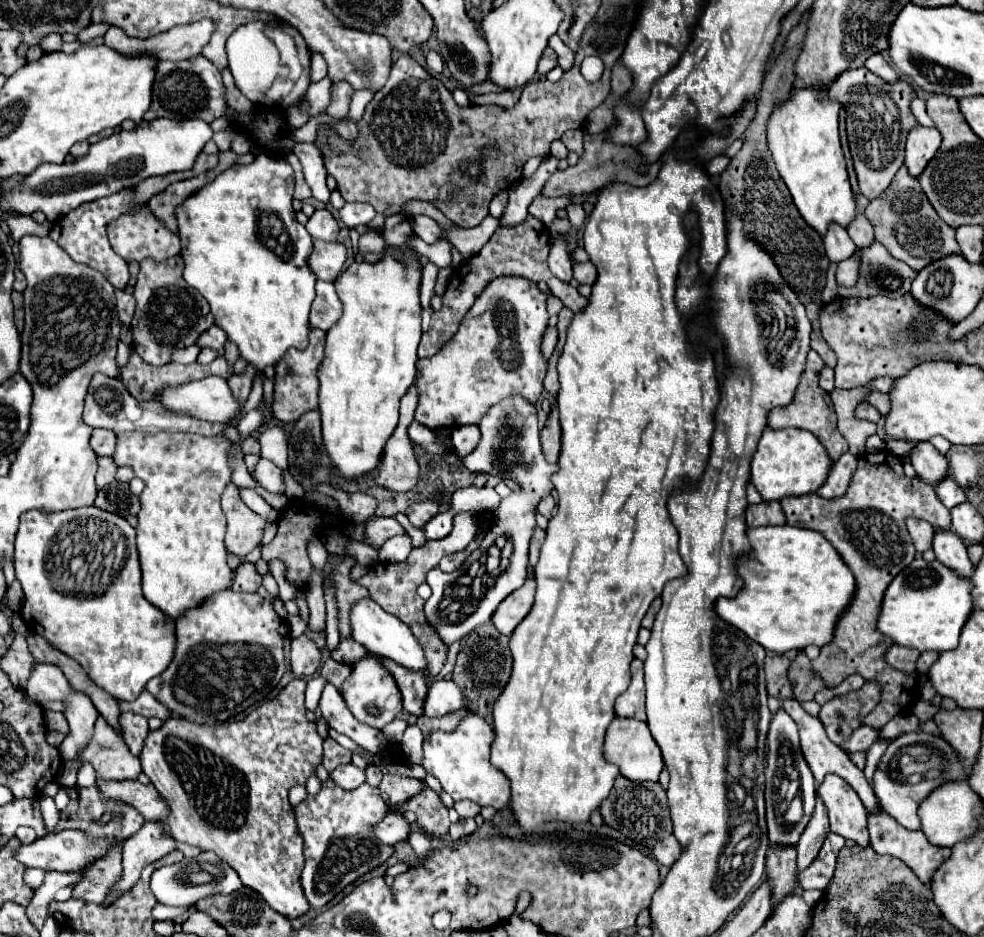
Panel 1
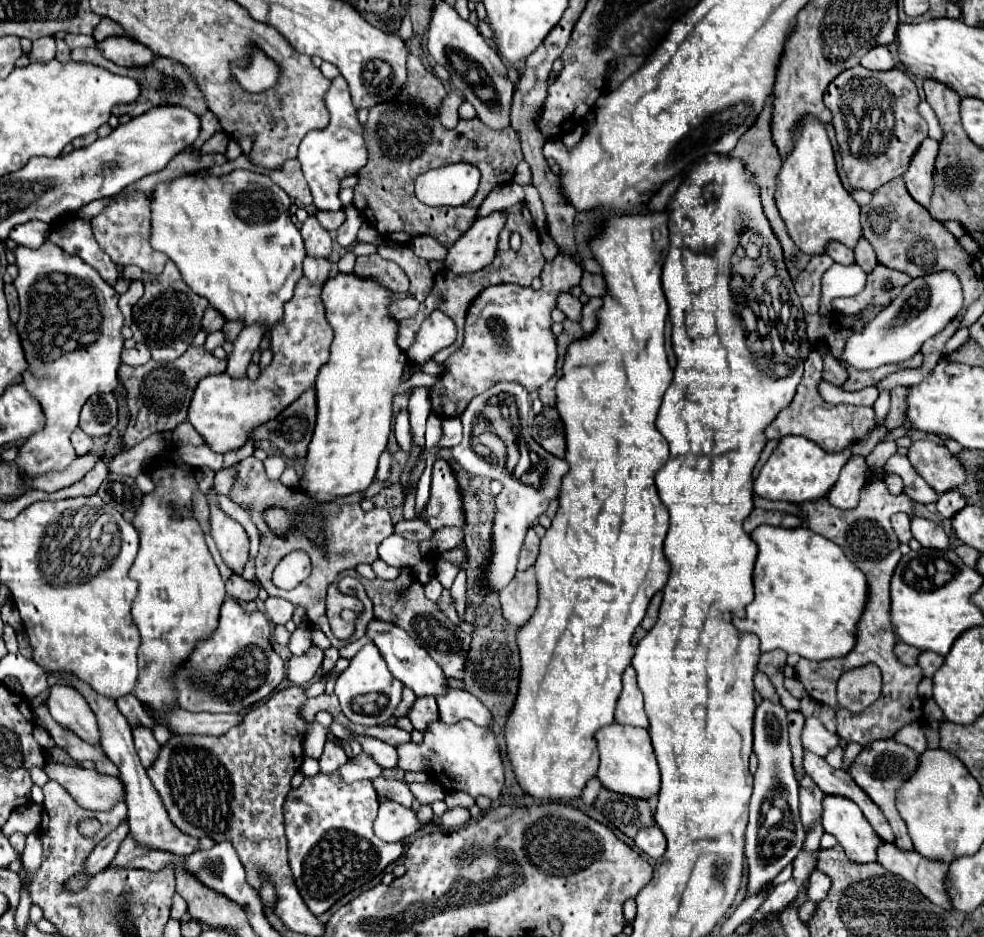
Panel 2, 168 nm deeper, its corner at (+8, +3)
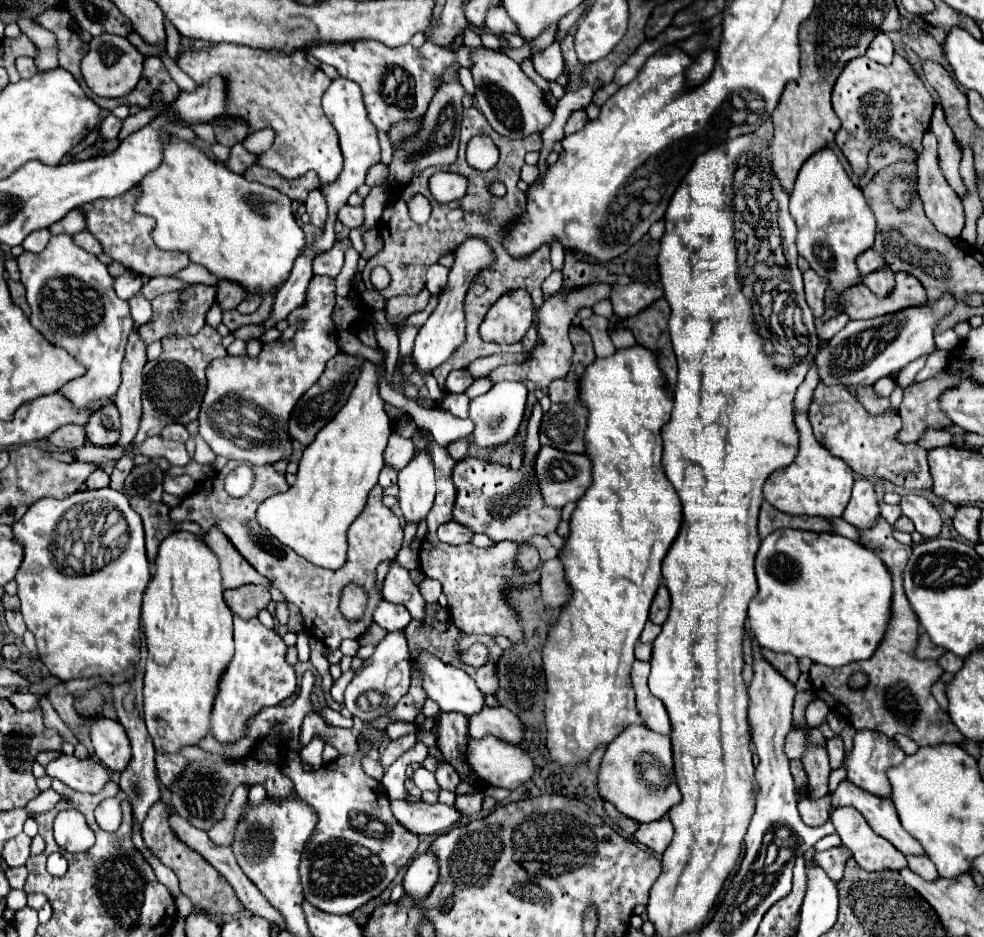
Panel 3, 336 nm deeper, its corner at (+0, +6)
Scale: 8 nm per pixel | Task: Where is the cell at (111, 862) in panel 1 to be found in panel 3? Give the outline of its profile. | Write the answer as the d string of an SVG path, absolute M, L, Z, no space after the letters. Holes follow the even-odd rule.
M162 800L154 802L142 822L142 838L146 842L146 846L160 858L160 862L168 868L172 868L180 880L180 890L190 896L190 900L194 902L194 906L206 914L224 914L224 916L234 916L238 912L244 910L244 906L236 900L236 894L232 890L230 884L226 884L226 880L220 876L220 872L210 866L196 850L188 848L182 840L176 838L176 834L170 828L170 808L168 804L164 804Z

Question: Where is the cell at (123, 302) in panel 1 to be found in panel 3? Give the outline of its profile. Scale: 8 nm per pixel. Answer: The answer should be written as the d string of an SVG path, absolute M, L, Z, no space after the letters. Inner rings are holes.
M158 276L158 278L152 278L146 286L142 286L142 292L148 300L154 300L156 296L160 294L166 294L166 292L176 292L176 290L184 290L188 284L178 280L176 276Z

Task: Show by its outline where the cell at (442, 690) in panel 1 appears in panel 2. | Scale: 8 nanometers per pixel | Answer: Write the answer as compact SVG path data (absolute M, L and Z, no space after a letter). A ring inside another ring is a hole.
M448 687L444 695L436 695L438 715L444 723L456 723L462 719L472 719L476 725L488 727L490 723L490 711L484 707L474 695L470 695L466 689L454 689Z

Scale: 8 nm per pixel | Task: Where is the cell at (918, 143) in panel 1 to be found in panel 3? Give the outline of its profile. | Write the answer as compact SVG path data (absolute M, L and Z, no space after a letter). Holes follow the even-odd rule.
M928 130L922 138L922 152L918 154L918 180L920 180L920 200L924 204L924 212L930 218L930 222L936 226L936 230L944 236L950 238L960 238L960 232L964 228L964 208L962 200L956 196L956 192L948 186L944 180L940 168L938 168L938 158L936 158L936 136Z

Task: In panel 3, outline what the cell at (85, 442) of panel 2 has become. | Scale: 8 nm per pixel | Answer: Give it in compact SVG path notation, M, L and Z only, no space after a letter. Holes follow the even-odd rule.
M68 424L68 426L58 428L56 432L52 432L48 442L54 448L60 448L60 450L74 450L74 448L80 448L80 446L86 444L86 434L84 434L82 426Z

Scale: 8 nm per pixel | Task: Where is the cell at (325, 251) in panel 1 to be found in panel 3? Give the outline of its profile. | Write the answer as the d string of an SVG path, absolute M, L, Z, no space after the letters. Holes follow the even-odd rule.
M312 188L308 192L308 198L304 202L304 208L316 228L324 228L326 222L326 200L318 188Z

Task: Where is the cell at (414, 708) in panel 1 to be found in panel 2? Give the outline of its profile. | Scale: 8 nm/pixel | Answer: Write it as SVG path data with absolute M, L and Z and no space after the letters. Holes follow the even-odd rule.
M424 697L424 699L416 699L408 711L408 719L412 721L414 729L424 731L426 725L430 721L438 719L438 707L436 701L432 697Z

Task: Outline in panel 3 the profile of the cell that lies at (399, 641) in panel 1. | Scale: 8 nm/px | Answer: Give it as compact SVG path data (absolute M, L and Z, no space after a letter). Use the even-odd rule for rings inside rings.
M428 652L420 654L414 668L424 674L424 692L428 698L438 702L442 712L460 712L464 716L474 716L484 708L484 692L476 682L460 668L448 666Z

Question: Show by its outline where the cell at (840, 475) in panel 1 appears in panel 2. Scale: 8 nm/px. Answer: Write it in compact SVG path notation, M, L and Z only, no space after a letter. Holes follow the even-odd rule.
M852 455L840 471L836 487L828 491L826 499L838 509L854 509L858 505L858 493L866 481L868 463L862 455Z

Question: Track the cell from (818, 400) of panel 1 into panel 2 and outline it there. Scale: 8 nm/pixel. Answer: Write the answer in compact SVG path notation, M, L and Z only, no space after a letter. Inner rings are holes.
M812 351L806 359L804 377L798 385L798 391L788 405L788 409L780 411L778 417L766 427L766 439L780 439L784 435L802 435L814 443L818 443L824 451L836 453L842 451L852 439L866 439L866 435L874 429L874 409L872 407L854 407L854 405L828 405L816 391L816 385L822 377L822 357Z

